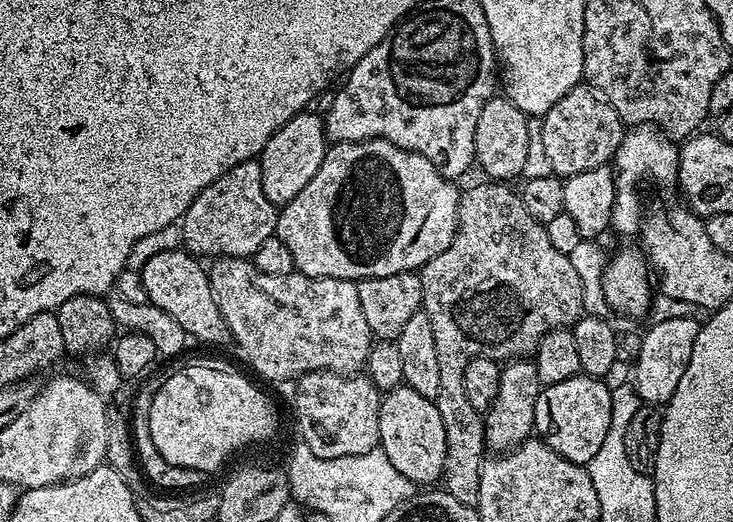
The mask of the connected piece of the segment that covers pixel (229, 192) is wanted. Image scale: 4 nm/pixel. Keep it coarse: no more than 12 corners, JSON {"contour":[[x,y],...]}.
{"contour":[[259,161],[231,167],[204,196],[208,258],[273,239],[279,211]]}

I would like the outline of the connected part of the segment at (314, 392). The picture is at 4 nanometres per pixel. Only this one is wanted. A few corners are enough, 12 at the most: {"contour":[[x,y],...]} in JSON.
{"contour":[[367,375],[295,381],[299,439],[318,458],[380,448]]}

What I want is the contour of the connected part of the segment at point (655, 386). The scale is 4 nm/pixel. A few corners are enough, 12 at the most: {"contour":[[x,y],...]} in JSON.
{"contour":[[660,318],[643,333],[630,383],[645,405],[671,400],[701,321]]}

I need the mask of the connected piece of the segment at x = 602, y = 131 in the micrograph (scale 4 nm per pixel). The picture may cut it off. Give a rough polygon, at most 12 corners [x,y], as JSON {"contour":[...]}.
{"contour":[[584,82],[542,118],[561,178],[605,167],[626,125]]}

